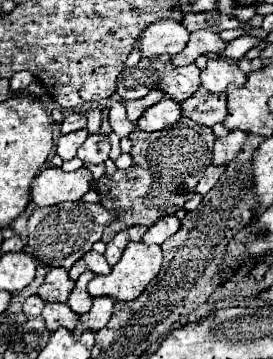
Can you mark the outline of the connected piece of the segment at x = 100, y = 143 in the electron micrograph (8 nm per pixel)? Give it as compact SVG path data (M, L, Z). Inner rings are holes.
M100 133L90 135L78 149L78 157L84 161L84 165L88 165L88 163L104 163L108 159L108 153L110 153L108 137L104 137Z

